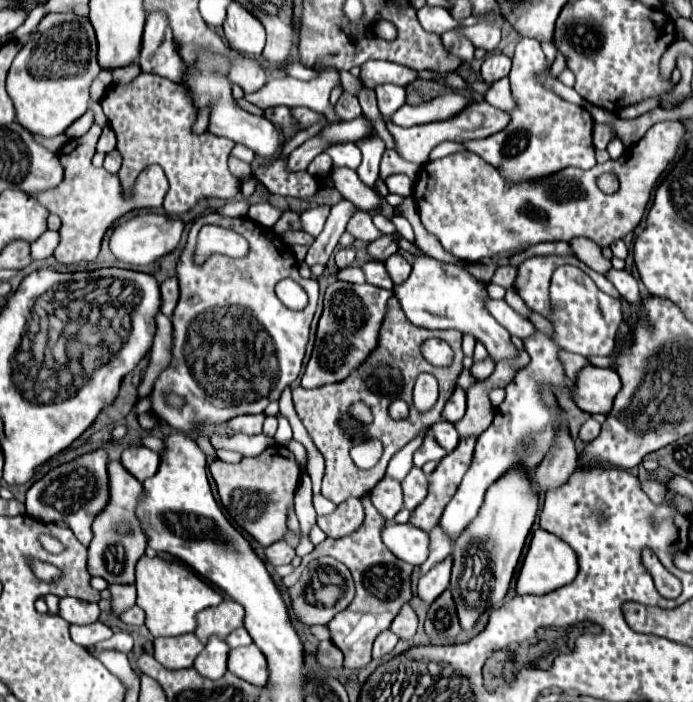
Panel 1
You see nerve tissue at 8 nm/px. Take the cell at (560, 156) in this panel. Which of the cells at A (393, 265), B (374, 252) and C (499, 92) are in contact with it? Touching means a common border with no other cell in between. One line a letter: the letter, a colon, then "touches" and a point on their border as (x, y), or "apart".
A: apart
B: apart
C: touches (512, 94)

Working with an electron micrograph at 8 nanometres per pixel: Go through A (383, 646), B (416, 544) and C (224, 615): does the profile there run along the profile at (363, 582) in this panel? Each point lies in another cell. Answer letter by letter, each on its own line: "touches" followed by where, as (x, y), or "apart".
A: touches (375, 638)
B: touches (390, 550)
C: apart

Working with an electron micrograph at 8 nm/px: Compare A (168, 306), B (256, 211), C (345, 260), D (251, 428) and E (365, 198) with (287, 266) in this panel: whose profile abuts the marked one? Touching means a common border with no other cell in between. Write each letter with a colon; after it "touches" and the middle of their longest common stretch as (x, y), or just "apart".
A: touches (179, 295)
B: touches (258, 223)
C: apart
D: touches (243, 414)
E: apart

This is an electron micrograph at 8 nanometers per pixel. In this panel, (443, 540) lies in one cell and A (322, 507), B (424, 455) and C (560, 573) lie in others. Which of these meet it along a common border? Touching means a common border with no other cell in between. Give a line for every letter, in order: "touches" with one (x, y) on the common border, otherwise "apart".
A: apart
B: apart
C: apart

